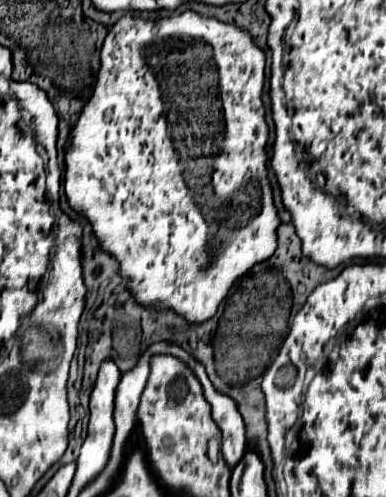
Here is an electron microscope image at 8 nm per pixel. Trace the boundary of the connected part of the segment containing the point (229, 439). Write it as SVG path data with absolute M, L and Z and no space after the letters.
M186 352L186 360L184 364L188 368L192 368L192 372L196 374L196 378L202 384L204 390L204 398L208 400L208 404L212 406L212 418L218 424L218 428L222 430L222 456L226 458L228 468L234 468L244 452L246 452L246 436L244 436L244 422L242 416L238 412L238 406L232 398L220 394L208 380L204 366Z

